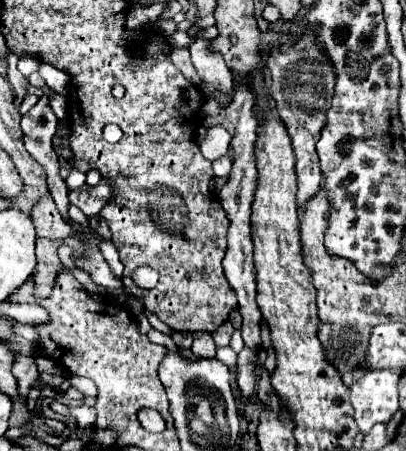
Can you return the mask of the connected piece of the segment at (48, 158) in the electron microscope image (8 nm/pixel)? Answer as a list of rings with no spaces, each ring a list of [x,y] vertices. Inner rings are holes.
[[[43,95],[35,107],[31,107],[31,111],[27,111],[21,117],[21,131],[23,131],[23,143],[25,149],[29,151],[29,155],[45,169],[47,173],[47,185],[51,191],[51,197],[59,209],[59,213],[69,219],[67,215],[67,185],[59,175],[59,159],[57,153],[53,149],[53,135],[57,133],[57,123],[59,119],[55,117],[51,105],[49,105],[49,97]]]

